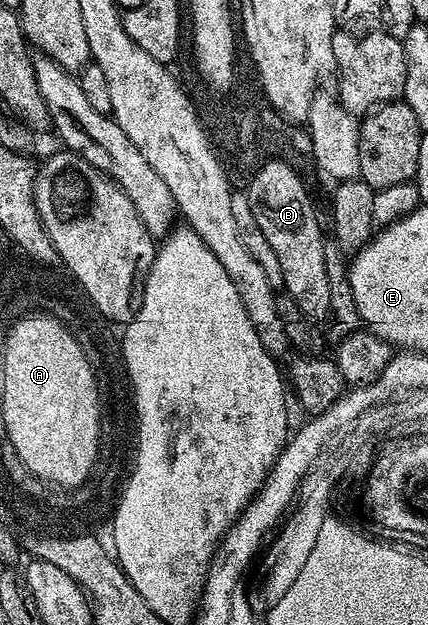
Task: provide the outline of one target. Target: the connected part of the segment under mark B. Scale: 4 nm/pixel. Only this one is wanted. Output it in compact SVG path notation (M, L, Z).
M271 159L263 164L247 185L247 194L251 201L251 213L255 213L255 221L259 221L259 229L263 229L267 241L271 241L271 249L275 249L275 257L279 257L279 265L283 268L284 294L295 297L295 302L307 317L321 321L328 316L331 305L331 289L327 285L327 265L325 264L326 236L321 236L321 223L317 220L317 211L313 208L313 199L305 188L302 176L293 167L287 166L279 159Z

